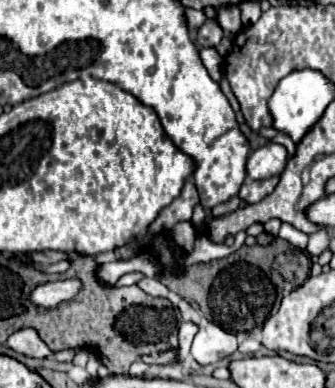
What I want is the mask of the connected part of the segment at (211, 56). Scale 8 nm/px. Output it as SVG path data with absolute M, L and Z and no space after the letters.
M214 47L199 49L202 63L209 72L209 75L217 83L221 81L223 74L223 58Z

